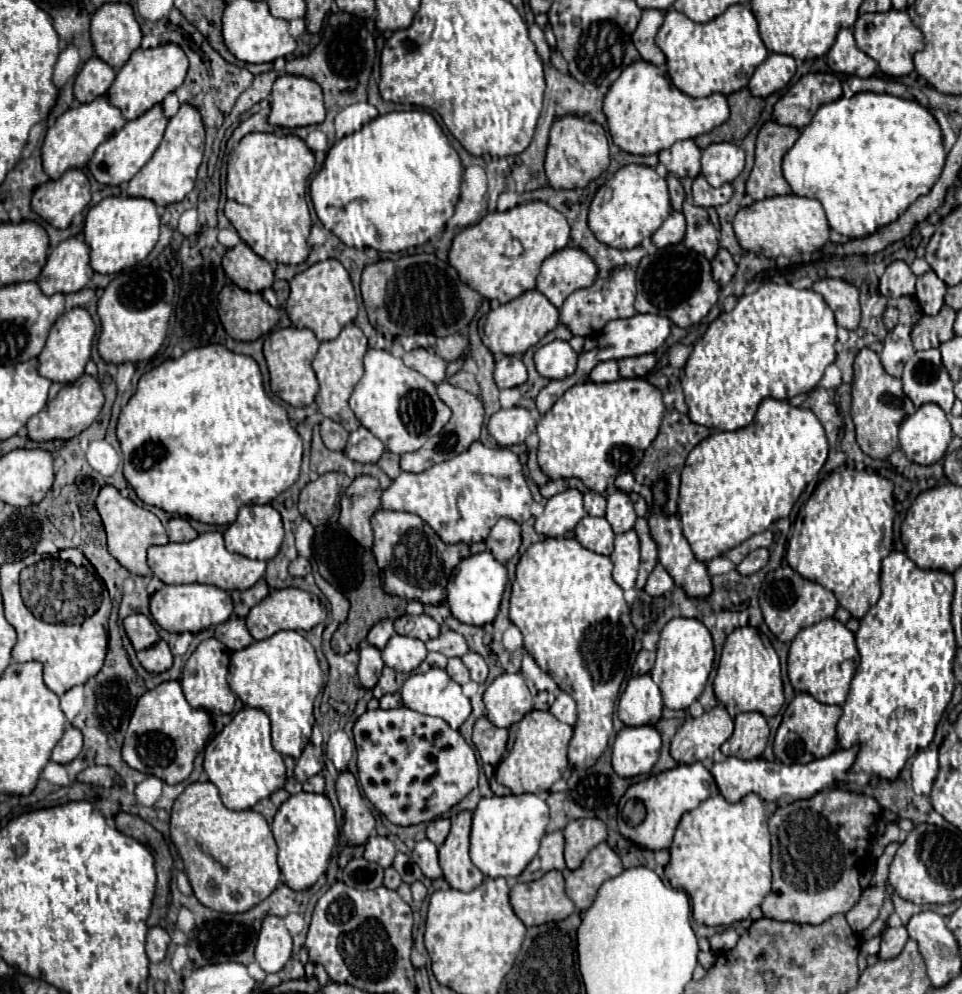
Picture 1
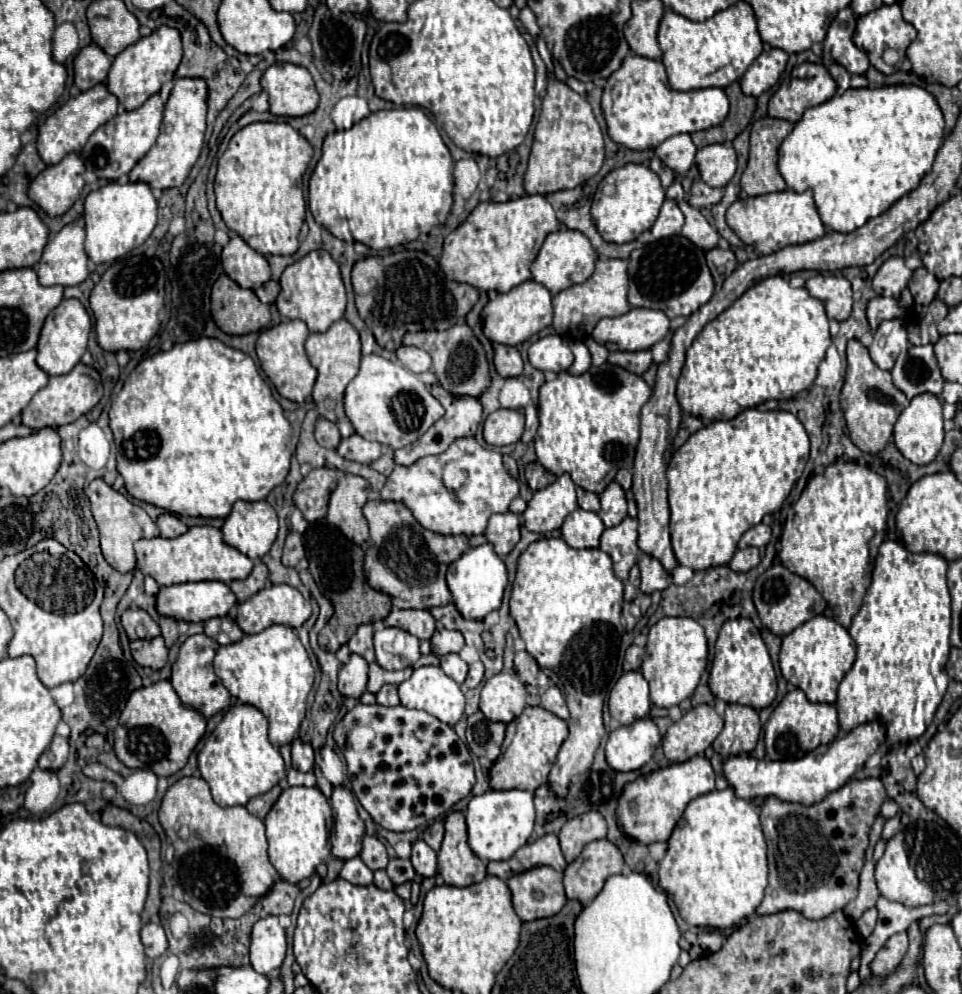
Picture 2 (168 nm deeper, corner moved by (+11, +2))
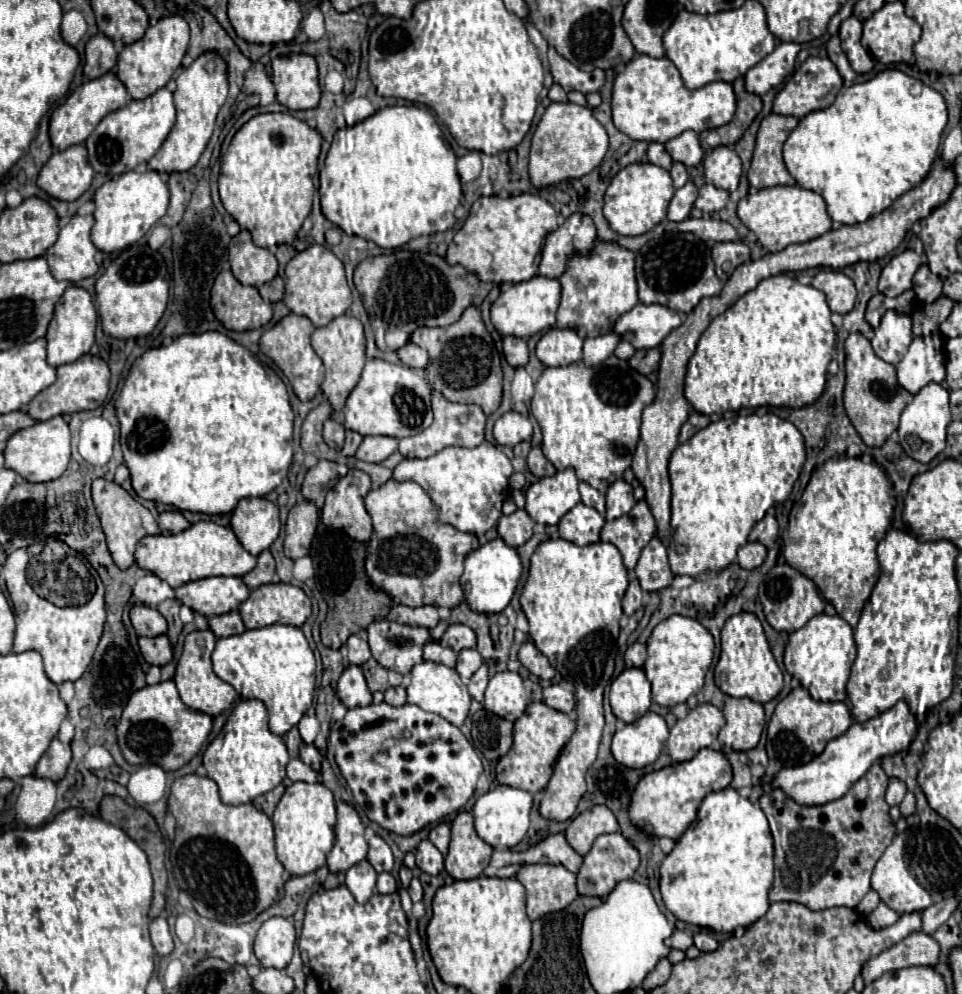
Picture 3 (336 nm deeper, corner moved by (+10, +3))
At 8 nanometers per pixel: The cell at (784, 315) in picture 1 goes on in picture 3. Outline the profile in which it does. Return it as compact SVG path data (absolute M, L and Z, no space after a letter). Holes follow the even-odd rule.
M787 274L761 280L759 286L743 294L727 312L715 316L697 342L697 350L687 366L685 398L701 414L725 414L729 410L757 406L791 406L813 404L827 380L827 366L833 358L835 326L823 292L803 286Z

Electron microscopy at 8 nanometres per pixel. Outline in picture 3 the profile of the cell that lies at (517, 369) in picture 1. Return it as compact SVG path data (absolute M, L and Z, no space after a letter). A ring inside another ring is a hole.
M505 336L503 338L503 354L509 366L519 368L525 366L529 360L529 350L527 350L527 342L523 338L515 338L515 336Z

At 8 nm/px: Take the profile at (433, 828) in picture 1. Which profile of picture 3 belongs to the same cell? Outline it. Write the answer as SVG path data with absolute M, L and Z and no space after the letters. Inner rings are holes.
M445 822L437 824L431 832L429 832L429 840L437 846L437 850L445 856L447 854L447 846L449 846L449 826Z

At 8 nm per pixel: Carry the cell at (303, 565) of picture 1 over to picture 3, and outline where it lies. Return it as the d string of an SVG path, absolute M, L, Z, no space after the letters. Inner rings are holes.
M301 502L291 508L285 524L285 556L297 560L309 554L311 540L317 528L317 508L311 502Z

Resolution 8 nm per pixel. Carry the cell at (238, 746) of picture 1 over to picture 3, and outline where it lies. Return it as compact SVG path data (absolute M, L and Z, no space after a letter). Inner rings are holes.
M241 700L233 708L219 736L207 746L203 766L207 776L217 782L223 804L247 804L283 782L289 754L283 738L275 736L267 722L269 714L261 700Z

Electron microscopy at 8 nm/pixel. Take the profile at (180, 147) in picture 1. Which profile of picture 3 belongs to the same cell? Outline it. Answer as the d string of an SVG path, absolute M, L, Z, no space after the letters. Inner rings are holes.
M203 54L199 56L187 70L181 70L177 76L177 90L175 90L175 108L177 108L177 120L175 126L171 128L169 136L157 150L157 154L147 162L149 170L155 172L165 172L165 174L175 174L175 172L185 172L191 170L197 160L201 158L215 126L215 118L219 108L223 106L227 98L227 70L223 60L219 56ZM207 64L213 64L213 70L207 70Z

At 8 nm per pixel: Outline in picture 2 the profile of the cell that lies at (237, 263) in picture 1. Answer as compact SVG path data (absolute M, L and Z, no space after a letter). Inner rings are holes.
M234 235L224 247L222 265L226 275L242 289L258 289L260 285L270 281L272 275L266 257L246 245L246 241L238 235Z

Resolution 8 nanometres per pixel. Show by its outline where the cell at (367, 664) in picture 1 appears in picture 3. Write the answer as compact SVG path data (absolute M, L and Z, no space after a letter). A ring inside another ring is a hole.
M347 666L343 670L337 686L337 696L347 708L371 704L371 692L367 688L361 666Z

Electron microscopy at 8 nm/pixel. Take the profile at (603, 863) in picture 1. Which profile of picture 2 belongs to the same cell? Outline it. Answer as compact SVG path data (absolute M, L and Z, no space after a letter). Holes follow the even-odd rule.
M608 839L592 841L584 847L582 855L564 871L564 889L568 899L578 899L588 905L600 891L610 875L622 873L624 857L620 849Z

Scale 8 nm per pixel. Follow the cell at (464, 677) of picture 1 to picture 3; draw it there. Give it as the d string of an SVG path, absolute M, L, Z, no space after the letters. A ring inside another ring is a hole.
M469 648L469 650L461 650L459 656L457 656L457 674L463 678L463 680L469 680L473 676L473 672L483 664L483 658L479 656L479 652L475 648Z

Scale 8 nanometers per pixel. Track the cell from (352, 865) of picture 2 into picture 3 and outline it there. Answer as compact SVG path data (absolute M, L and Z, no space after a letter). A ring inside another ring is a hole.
M361 860L359 864L355 864L347 870L345 886L351 890L355 900L359 904L363 904L371 898L371 894L375 890L375 880L377 880L377 872L371 868L371 864L367 860Z

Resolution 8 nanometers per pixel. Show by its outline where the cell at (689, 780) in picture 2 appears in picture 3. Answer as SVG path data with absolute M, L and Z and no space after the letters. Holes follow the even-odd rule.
M703 748L687 762L671 764L667 768L645 774L633 792L629 818L637 828L645 830L647 834L659 838L667 836L677 840L687 830L687 826L695 820L701 800L713 790L727 788L731 778L733 778L731 764L727 762L727 758L717 750Z

